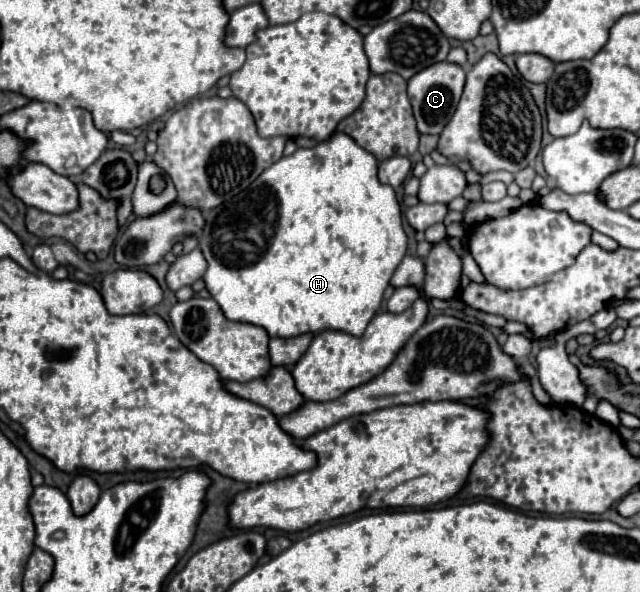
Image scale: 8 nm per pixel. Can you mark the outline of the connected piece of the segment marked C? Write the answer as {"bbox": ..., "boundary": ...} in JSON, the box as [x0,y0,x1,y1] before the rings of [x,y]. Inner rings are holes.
{"bbox":[408,63,464,135],"boundary":[[[434,63],[432,67],[426,67],[424,71],[418,71],[412,79],[408,79],[408,97],[414,109],[414,119],[418,125],[418,131],[424,135],[438,135],[448,119],[456,111],[456,103],[460,101],[462,89],[464,89],[464,69],[456,63]]]}

